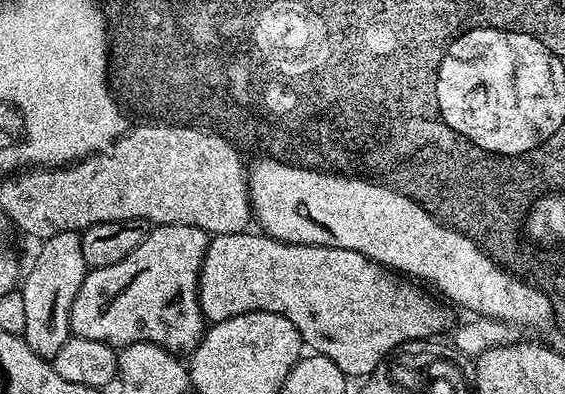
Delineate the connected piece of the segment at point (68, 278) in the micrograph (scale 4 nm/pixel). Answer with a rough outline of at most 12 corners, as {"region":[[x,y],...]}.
{"region":[[80,233],[42,241],[19,291],[23,339],[46,355],[69,338],[89,269]]}

